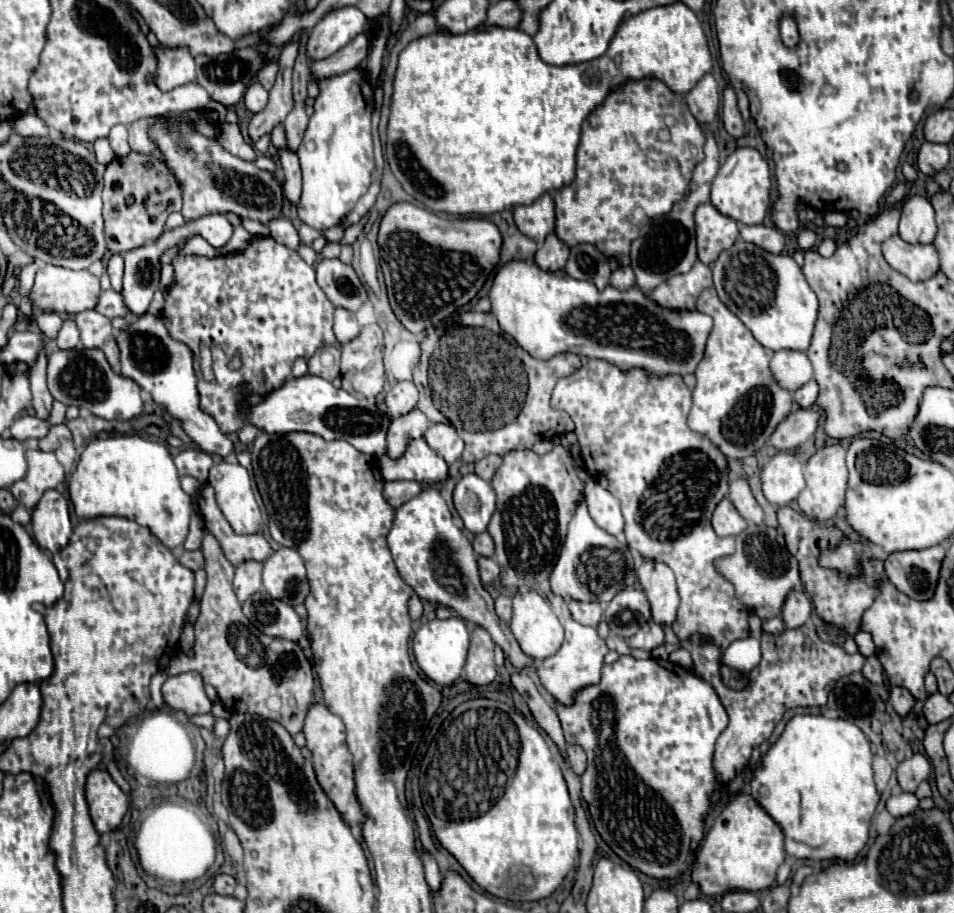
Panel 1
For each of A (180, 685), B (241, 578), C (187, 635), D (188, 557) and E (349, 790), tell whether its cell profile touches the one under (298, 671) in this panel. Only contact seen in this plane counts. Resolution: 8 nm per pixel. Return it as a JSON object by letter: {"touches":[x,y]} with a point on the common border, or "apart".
{"A":{"touches":[190,670]},"B":{"touches":[233,588]},"C":{"touches":[194,636]},"D":{"touches":[203,558]},"E":{"touches":[306,715]}}

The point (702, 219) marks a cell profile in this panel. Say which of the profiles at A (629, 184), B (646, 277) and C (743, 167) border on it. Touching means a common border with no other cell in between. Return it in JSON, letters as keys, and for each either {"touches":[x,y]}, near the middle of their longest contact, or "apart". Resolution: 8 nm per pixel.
{"A":"apart","B":{"touches":[694,227]},"C":{"touches":[724,214]}}

